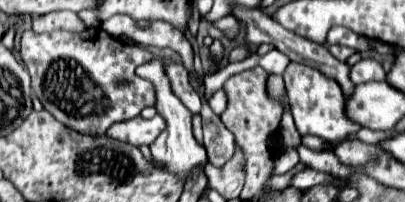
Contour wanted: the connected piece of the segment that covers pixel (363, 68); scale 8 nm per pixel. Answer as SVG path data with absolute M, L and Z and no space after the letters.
M364 57L356 65L350 67L350 81L354 85L368 83L368 81L384 81L384 79L386 79L386 71L382 69L382 65L376 59Z

